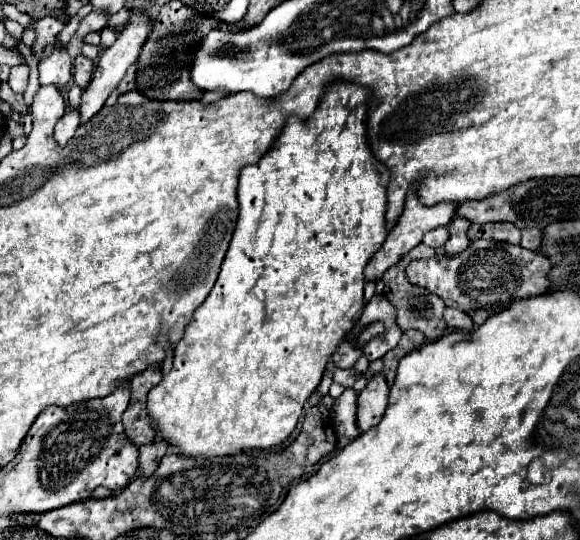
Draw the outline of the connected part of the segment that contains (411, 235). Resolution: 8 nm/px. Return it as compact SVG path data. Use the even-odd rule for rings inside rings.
M417 185L411 187L411 191L407 193L407 199L405 199L405 209L399 217L399 221L395 223L395 227L391 227L389 235L387 235L387 241L383 243L383 247L373 255L373 259L369 261L369 265L365 267L365 279L371 281L371 279L381 279L381 275L391 267L395 265L407 251L411 251L413 247L417 247L423 239L425 233L437 229L437 227L445 227L451 223L451 219L455 217L455 207L459 207L457 203L437 203L433 207L425 207L419 197L417 197Z

